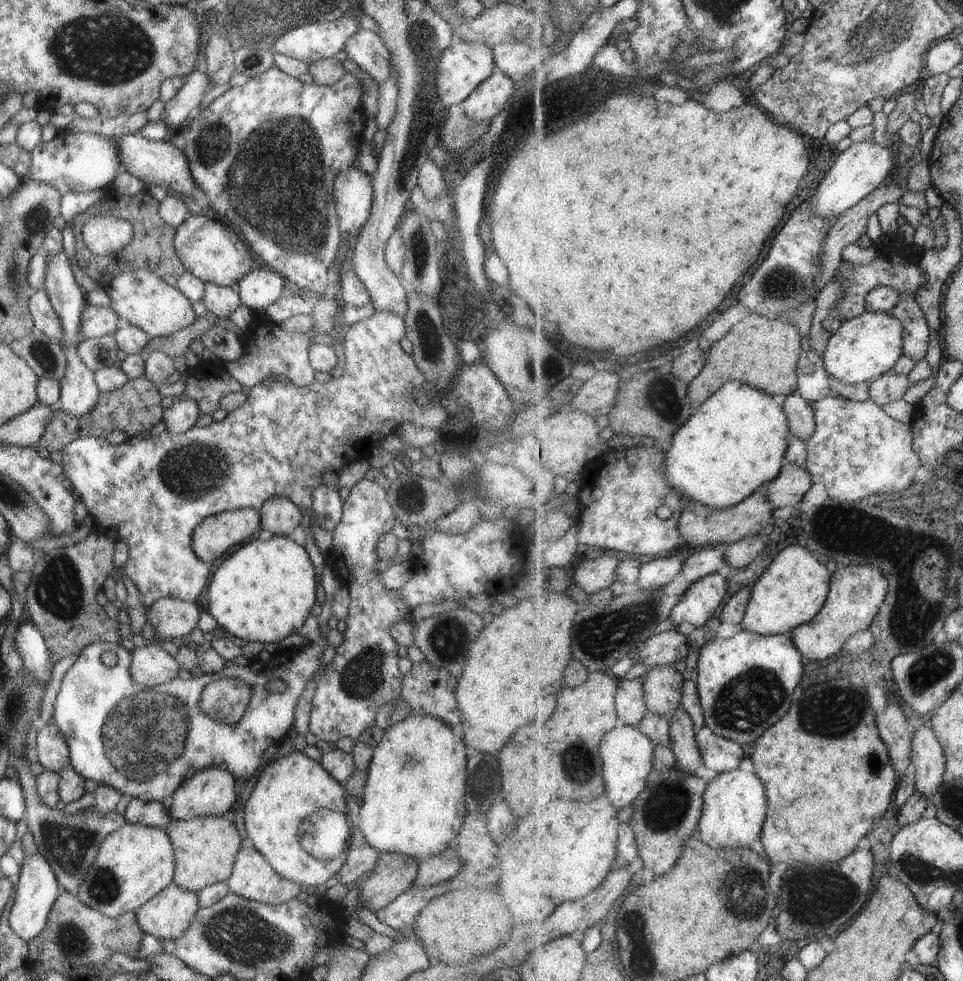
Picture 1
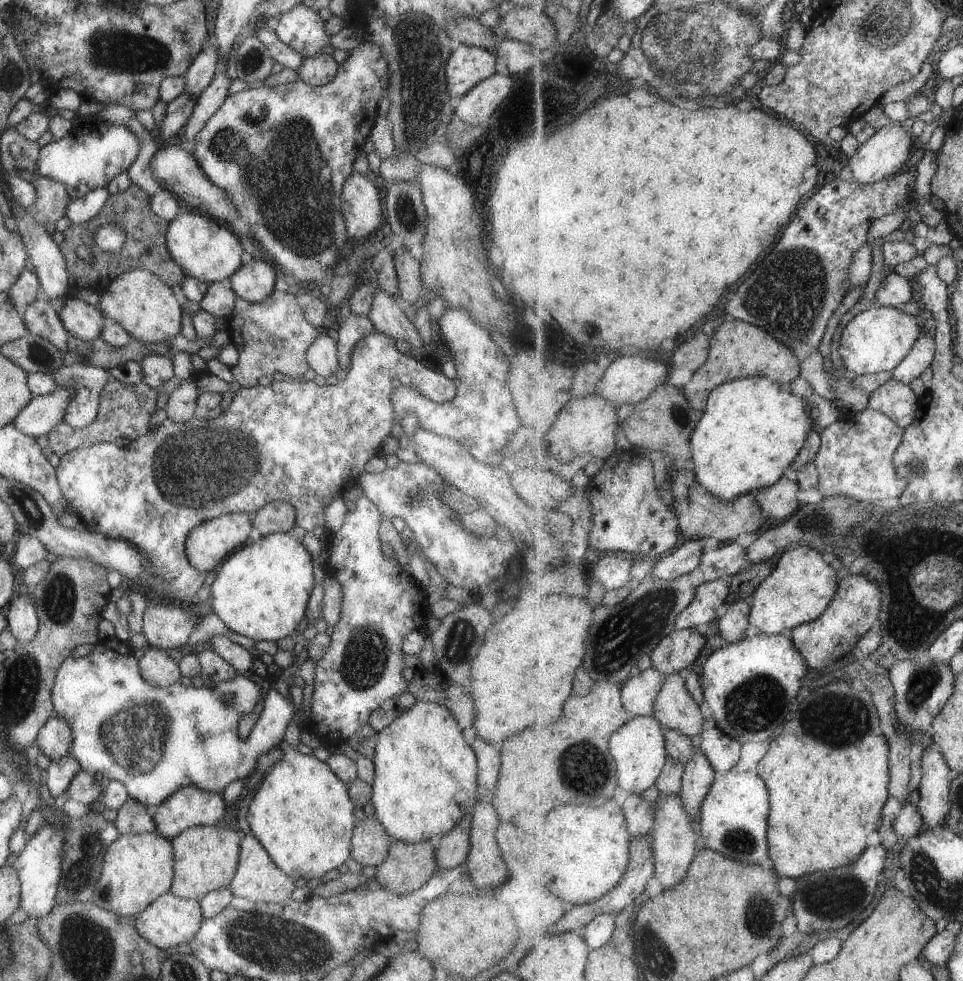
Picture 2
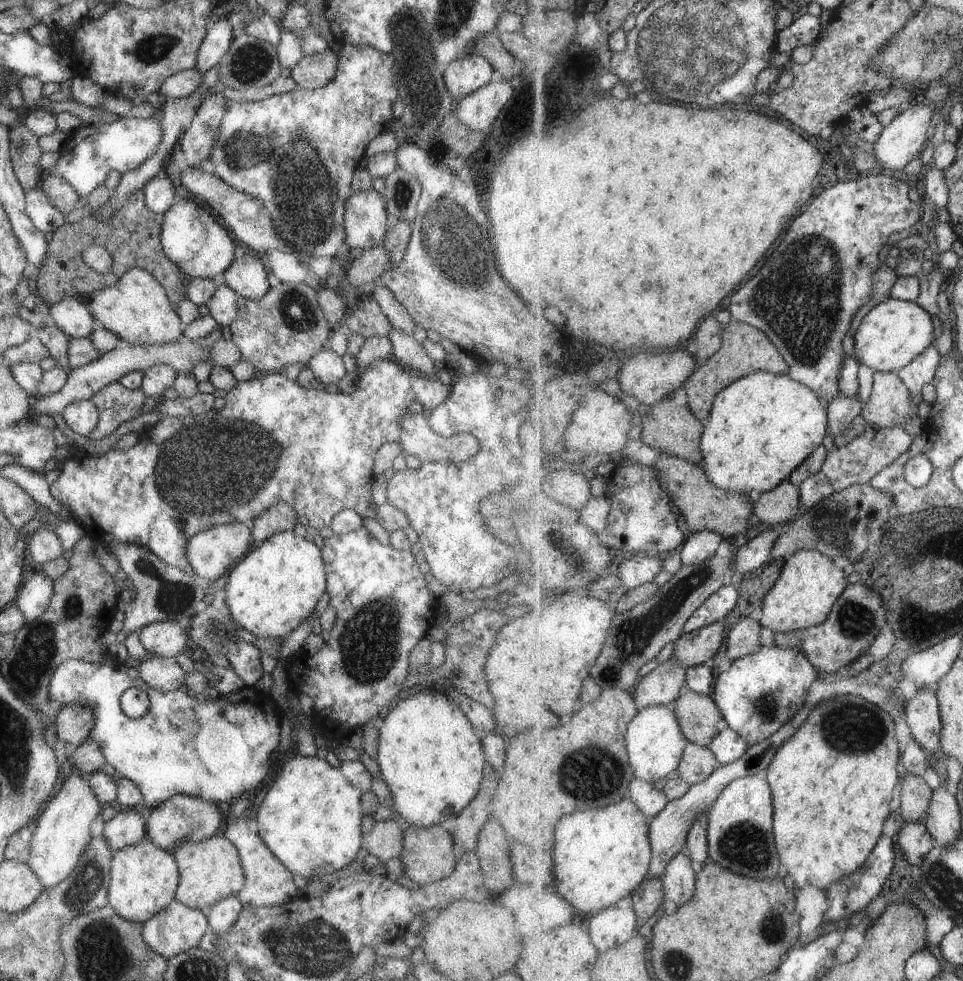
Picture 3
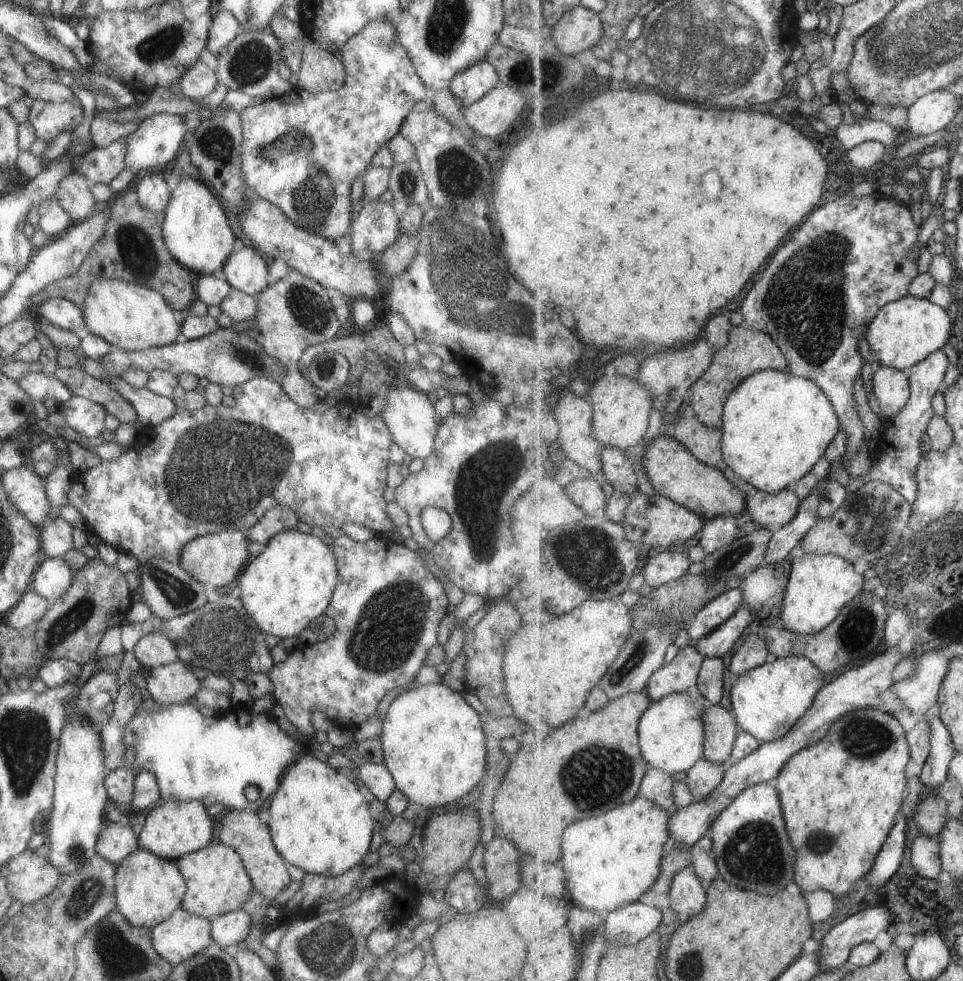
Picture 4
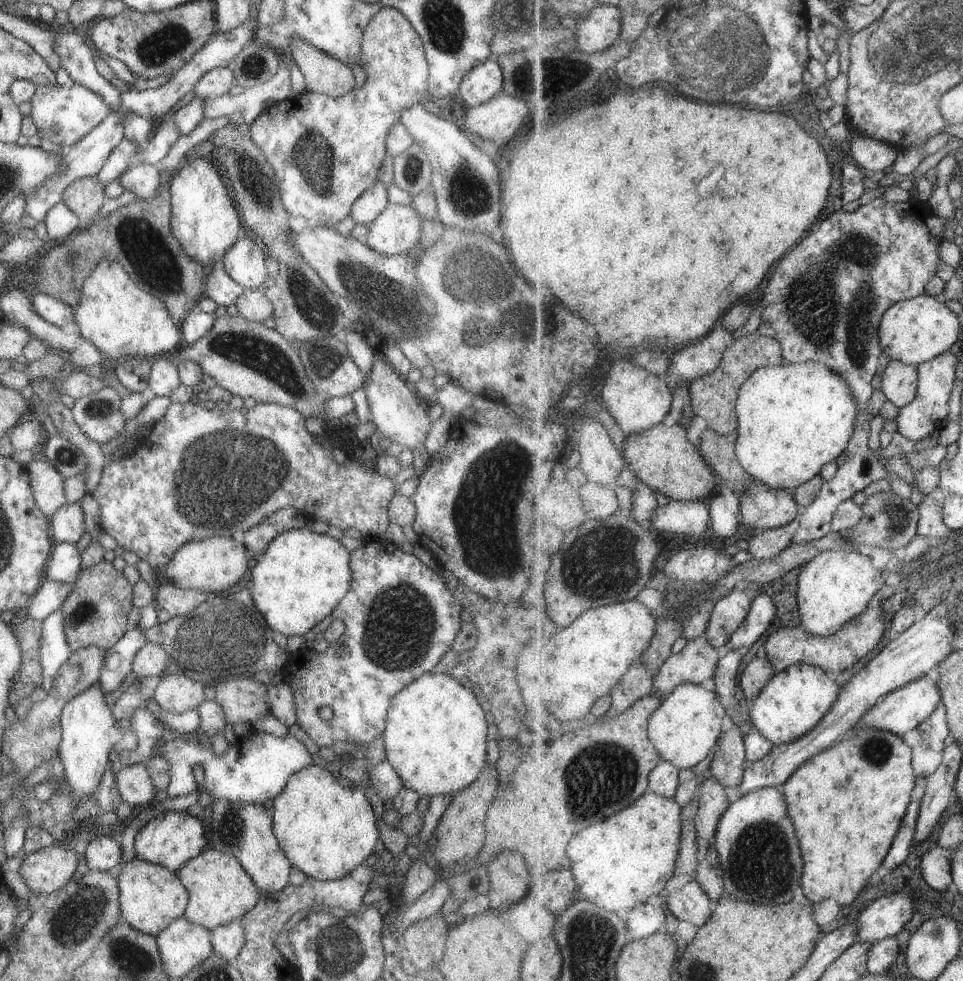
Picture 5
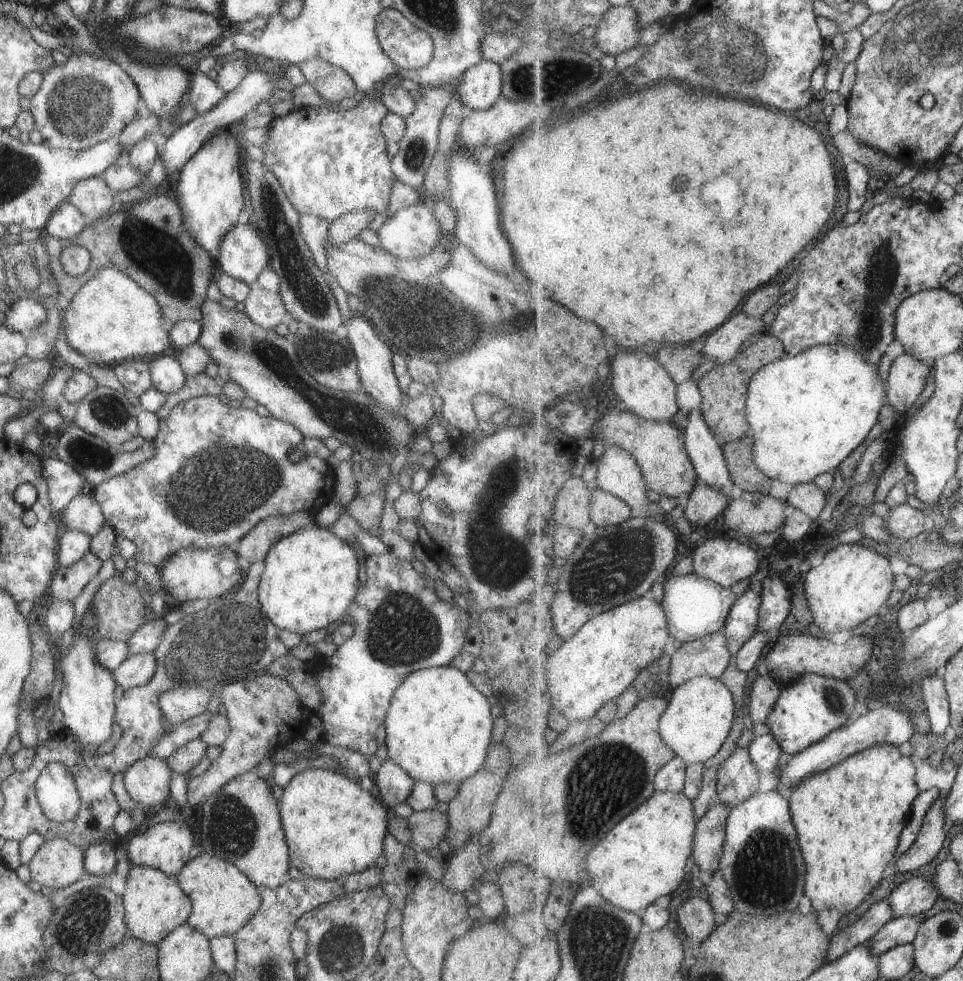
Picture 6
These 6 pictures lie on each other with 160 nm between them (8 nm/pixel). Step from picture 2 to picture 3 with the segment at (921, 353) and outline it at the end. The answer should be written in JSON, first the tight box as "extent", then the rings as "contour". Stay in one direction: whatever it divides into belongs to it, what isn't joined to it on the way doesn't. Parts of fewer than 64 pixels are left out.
{"extent":[897,344,941,410],"contour":[[[934,344],[917,356],[911,364],[897,372],[911,394],[911,402],[915,406],[913,410],[917,410],[916,406],[923,400],[923,396],[921,396],[923,386],[929,383],[933,384],[939,364],[941,364],[941,354]]]}

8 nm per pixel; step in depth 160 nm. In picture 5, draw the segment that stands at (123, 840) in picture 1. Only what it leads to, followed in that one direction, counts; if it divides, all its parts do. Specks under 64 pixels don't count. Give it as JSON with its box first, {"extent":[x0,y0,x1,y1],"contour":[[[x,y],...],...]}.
{"extent":[116,857,188,936],"contour":[[[133,857],[119,866],[116,876],[120,918],[128,927],[140,933],[157,936],[170,922],[182,916],[188,899],[185,887],[175,873],[159,865]]]}

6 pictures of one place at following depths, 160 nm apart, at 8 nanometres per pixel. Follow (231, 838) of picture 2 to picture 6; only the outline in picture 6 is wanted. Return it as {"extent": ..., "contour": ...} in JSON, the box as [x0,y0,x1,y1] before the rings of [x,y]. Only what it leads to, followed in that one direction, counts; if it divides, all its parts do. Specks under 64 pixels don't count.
{"extent":[175,852,260,940],"contour":[[[201,852],[189,859],[175,875],[179,888],[190,900],[190,913],[186,923],[193,931],[211,940],[221,935],[234,935],[255,914],[260,905],[260,892],[242,872],[231,863]]]}

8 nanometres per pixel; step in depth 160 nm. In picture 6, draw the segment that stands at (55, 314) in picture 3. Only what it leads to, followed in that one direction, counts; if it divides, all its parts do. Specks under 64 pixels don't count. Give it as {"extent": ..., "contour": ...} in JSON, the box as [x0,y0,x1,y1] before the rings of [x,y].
{"extent":[2,299,46,334],"contour":[[[15,299],[4,312],[2,324],[23,334],[41,324],[46,319],[45,313],[45,307],[33,299]]]}

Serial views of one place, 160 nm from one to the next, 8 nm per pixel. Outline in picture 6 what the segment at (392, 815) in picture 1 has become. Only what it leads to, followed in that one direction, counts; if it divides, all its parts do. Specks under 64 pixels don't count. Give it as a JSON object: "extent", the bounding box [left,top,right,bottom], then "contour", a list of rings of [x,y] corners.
{"extent":[383,665,494,783],"contour":[[[449,665],[431,667],[411,672],[391,693],[383,717],[387,758],[399,765],[415,781],[426,783],[461,782],[473,774],[482,764],[490,739],[494,705],[483,697],[465,677],[466,673]]]}

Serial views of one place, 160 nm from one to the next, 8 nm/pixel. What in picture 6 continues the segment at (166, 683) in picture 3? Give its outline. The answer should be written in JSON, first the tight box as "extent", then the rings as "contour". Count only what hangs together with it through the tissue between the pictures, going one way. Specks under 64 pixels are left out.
{"extent":[158,686,212,725],"contour":[[[178,686],[162,692],[158,696],[158,705],[165,720],[176,725],[205,711],[211,696],[212,691],[203,687]]]}

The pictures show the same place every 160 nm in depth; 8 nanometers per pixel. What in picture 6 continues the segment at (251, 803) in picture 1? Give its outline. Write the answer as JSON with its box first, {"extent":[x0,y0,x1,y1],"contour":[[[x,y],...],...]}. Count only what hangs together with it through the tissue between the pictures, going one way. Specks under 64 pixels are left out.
{"extent":[278,769,387,881],"contour":[[[307,769],[297,773],[279,796],[278,815],[290,866],[297,868],[303,876],[330,881],[343,879],[346,874],[361,872],[376,864],[375,860],[382,854],[384,834],[387,832],[385,808],[342,772]]]}

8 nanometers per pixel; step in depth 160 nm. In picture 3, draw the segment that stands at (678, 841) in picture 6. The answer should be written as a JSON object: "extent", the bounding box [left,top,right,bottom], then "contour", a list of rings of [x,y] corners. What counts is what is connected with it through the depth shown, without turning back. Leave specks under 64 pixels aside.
{"extent":[555,798,653,918],"contour":[[[628,798],[609,808],[563,816],[555,832],[557,890],[584,917],[590,918],[614,907],[619,900],[632,897],[645,882],[653,850],[650,820]]]}

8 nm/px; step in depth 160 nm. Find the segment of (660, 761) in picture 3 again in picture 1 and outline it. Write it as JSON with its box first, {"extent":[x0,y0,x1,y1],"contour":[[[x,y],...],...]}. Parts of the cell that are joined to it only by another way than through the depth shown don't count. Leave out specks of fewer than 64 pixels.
{"extent":[601,724,656,810],"contour":[[[621,724],[609,732],[601,740],[601,756],[603,756],[603,778],[606,784],[605,795],[618,810],[633,805],[639,794],[650,782],[650,776],[656,770],[654,762],[655,744],[645,736],[639,725]]]}

